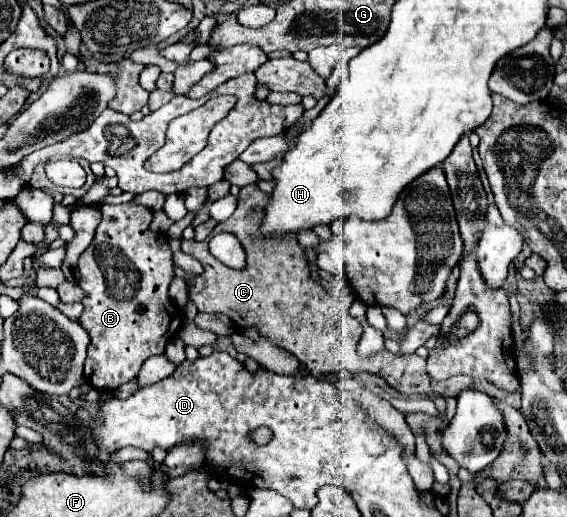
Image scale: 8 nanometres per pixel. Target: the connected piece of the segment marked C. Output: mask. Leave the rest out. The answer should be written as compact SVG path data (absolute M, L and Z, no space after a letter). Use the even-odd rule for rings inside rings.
M256 184L244 186L238 194L238 208L226 220L220 222L210 236L218 232L230 232L238 236L246 250L246 268L232 270L208 250L208 238L204 242L184 240L182 252L198 258L204 266L204 274L192 280L190 298L196 304L198 312L220 312L226 314L234 328L256 328L262 336L270 338L276 346L294 354L300 362L304 362L316 376L328 372L370 372L384 378L394 390L400 394L420 394L428 390L428 386L450 386L450 396L458 398L462 390L474 386L474 380L468 376L454 376L446 382L436 382L426 376L426 360L418 354L410 356L394 356L390 352L378 352L374 356L360 356L358 340L362 336L362 326L354 320L334 298L312 278L310 264L306 260L306 252L298 246L298 240L292 236L264 240L256 234L256 228L262 224L262 212L268 202L268 194L260 192Z

